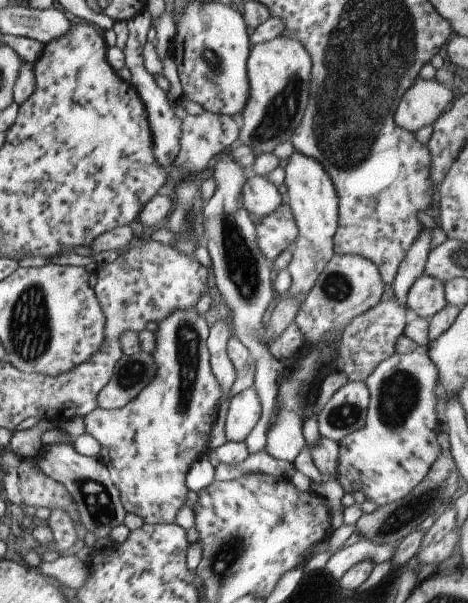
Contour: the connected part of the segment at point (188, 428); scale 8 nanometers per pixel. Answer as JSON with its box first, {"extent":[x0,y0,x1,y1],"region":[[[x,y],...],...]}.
{"extent":[83,306,221,525],"region":[[[195,306],[167,313],[167,317],[163,317],[163,321],[157,324],[157,330],[153,331],[156,346],[151,352],[157,365],[153,381],[123,407],[112,410],[97,408],[87,413],[83,420],[85,431],[96,437],[101,445],[99,459],[109,470],[111,481],[119,491],[126,513],[139,515],[145,524],[161,525],[175,522],[175,517],[185,505],[189,493],[185,477],[191,465],[201,455],[210,452],[209,433],[216,419],[221,387],[213,375],[207,351],[210,329],[204,315],[199,314]]]}

